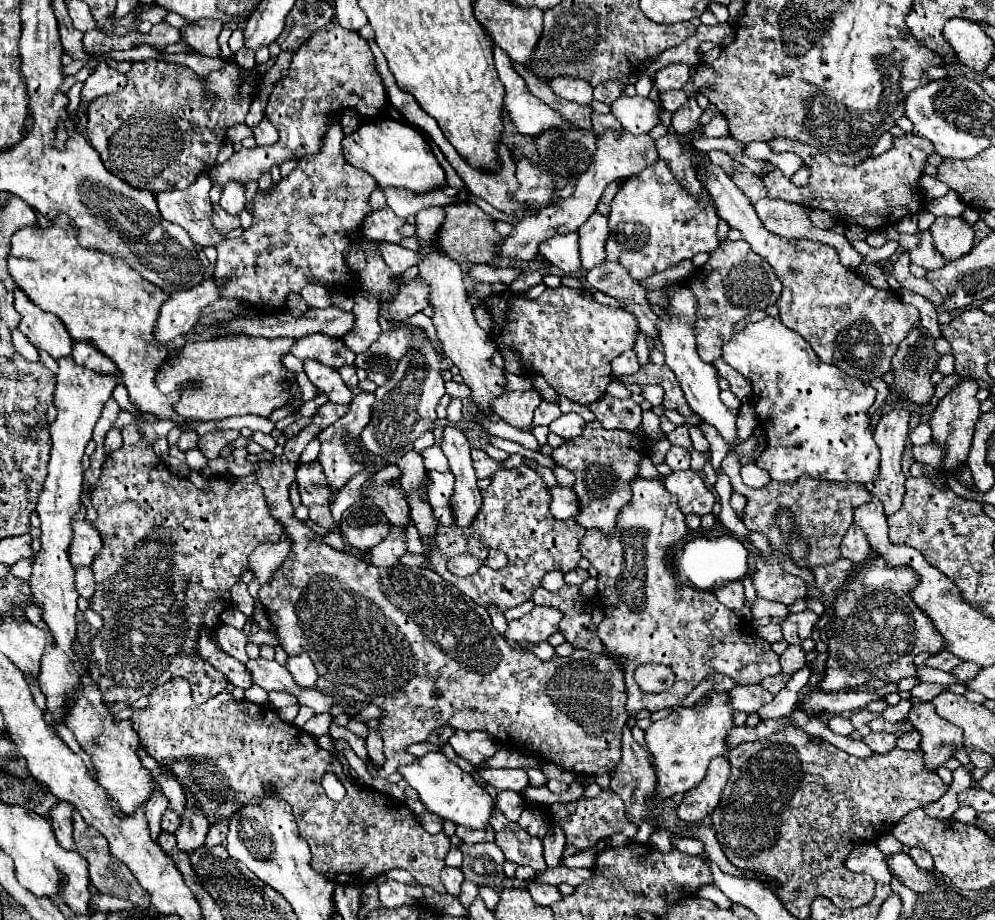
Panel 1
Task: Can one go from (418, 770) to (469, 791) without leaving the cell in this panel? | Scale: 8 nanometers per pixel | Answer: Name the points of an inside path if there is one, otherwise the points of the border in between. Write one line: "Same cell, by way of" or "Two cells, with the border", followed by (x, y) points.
Same cell, by way of (461, 787)

